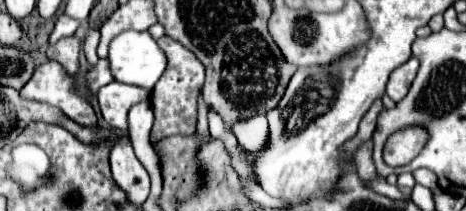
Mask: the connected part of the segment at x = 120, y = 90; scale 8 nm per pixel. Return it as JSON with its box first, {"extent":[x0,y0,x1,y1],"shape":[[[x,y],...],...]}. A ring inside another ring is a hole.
{"extent":[97,82,151,130],"shape":[[[111,82],[103,86],[97,96],[105,122],[115,130],[128,128],[127,112],[131,106],[139,102],[151,102],[151,90],[123,82]]]}

